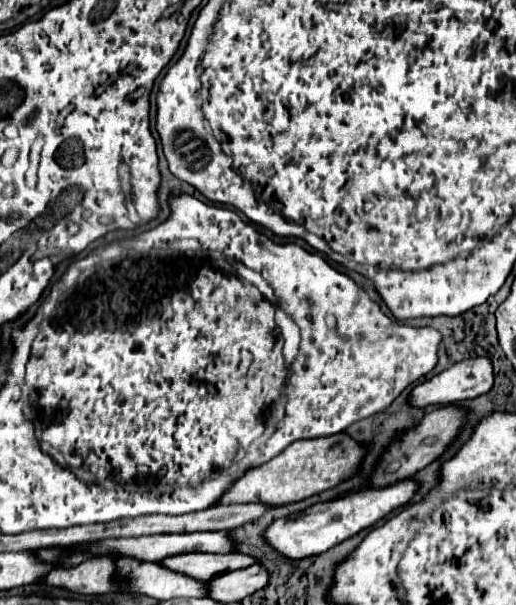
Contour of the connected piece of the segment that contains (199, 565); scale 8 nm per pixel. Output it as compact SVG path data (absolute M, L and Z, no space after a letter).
M182 553L174 557L166 557L162 565L172 571L180 571L190 577L210 581L214 579L214 575L222 575L226 571L234 571L240 567L250 567L256 561L258 559L254 559L252 555L244 555L244 553L224 553L224 555L220 553Z

